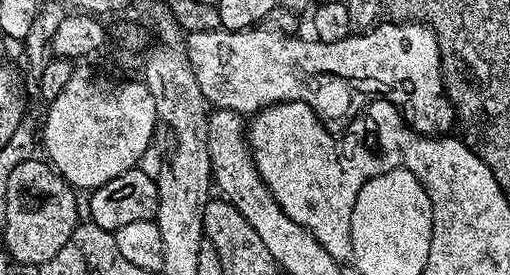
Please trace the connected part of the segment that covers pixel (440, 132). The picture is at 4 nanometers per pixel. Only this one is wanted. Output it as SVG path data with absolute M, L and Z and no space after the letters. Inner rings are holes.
M377 23L371 29L347 35L342 41L321 43L308 39L295 39L280 31L207 31L188 35L188 60L196 71L196 80L205 99L221 111L237 111L241 117L251 117L264 107L275 103L302 101L314 109L321 120L344 119L364 110L374 99L384 99L400 110L405 123L419 135L444 137L453 130L456 110L444 91L444 78L440 68L440 46L436 34L423 23Z

